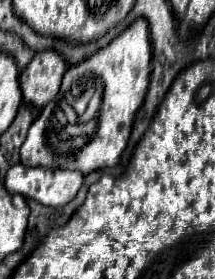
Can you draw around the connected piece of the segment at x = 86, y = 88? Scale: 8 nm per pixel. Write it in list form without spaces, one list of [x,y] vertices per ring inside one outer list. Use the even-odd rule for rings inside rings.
[[[141,17],[135,19],[105,49],[99,49],[89,59],[67,69],[55,101],[43,107],[27,133],[27,139],[21,147],[21,163],[31,167],[73,169],[83,175],[117,165],[127,147],[135,113],[143,105],[149,77],[151,43],[147,41],[147,21]],[[91,99],[99,101],[97,109],[93,109],[97,131],[73,131],[73,125],[69,127],[67,119],[63,117],[63,101],[67,101],[77,113],[85,113]]]

